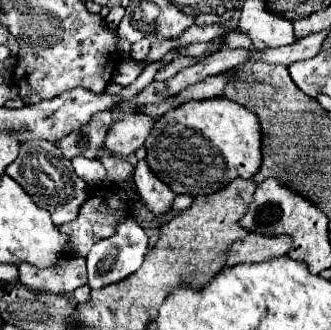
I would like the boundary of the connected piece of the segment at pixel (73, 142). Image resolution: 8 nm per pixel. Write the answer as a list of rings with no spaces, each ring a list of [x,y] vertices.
[[[103,111],[97,113],[97,117],[93,117],[93,121],[89,121],[85,125],[85,129],[79,129],[77,133],[69,133],[67,137],[61,139],[59,147],[63,151],[63,155],[67,159],[73,159],[75,155],[83,155],[87,159],[95,159],[97,153],[103,149],[105,143],[105,135],[111,127],[111,113]]]

